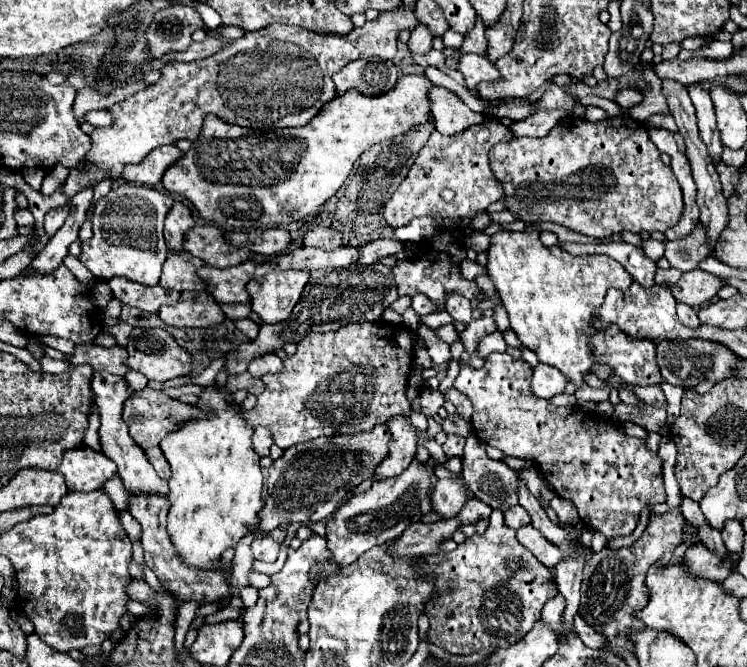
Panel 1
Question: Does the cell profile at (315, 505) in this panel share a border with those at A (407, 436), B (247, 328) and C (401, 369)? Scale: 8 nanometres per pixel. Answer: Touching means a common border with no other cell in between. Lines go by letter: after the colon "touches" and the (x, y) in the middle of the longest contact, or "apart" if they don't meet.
A: touches (388, 449)
B: apart
C: touches (335, 434)

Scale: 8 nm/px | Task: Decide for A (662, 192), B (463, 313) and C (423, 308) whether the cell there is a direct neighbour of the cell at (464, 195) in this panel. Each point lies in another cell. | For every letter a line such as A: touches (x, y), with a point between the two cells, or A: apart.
A: touches (490, 166)
B: touches (456, 294)
C: touches (428, 298)

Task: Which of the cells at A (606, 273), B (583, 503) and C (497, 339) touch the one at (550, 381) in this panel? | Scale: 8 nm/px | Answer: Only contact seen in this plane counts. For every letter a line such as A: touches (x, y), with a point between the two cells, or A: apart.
A: touches (556, 368)
B: touches (531, 388)
C: apart

